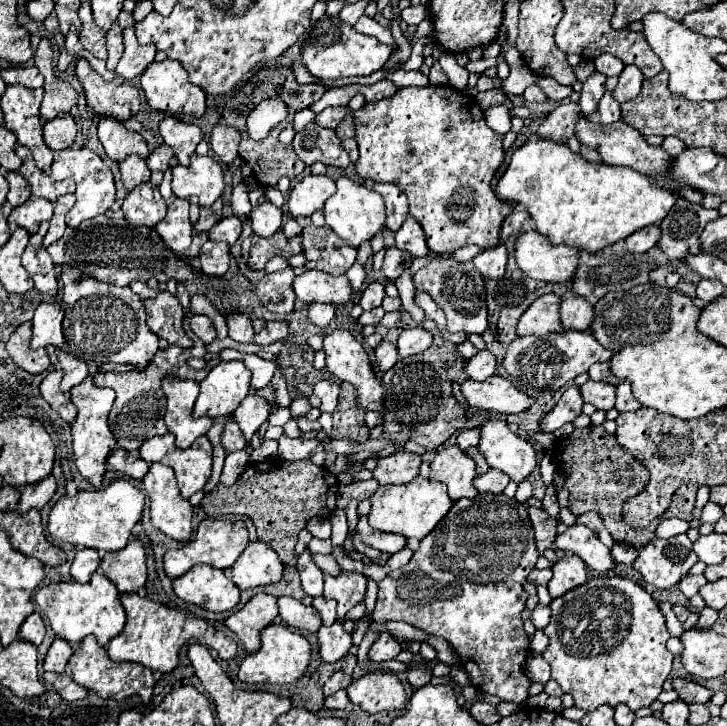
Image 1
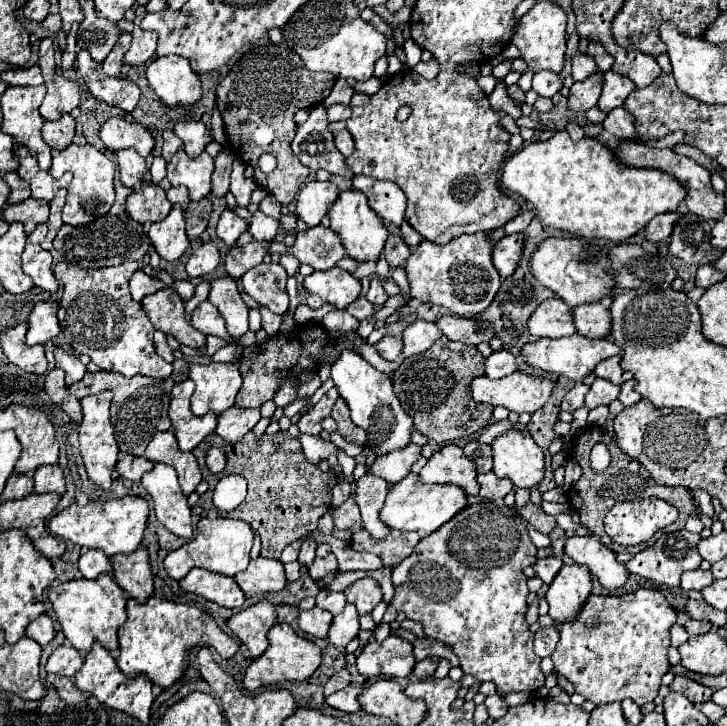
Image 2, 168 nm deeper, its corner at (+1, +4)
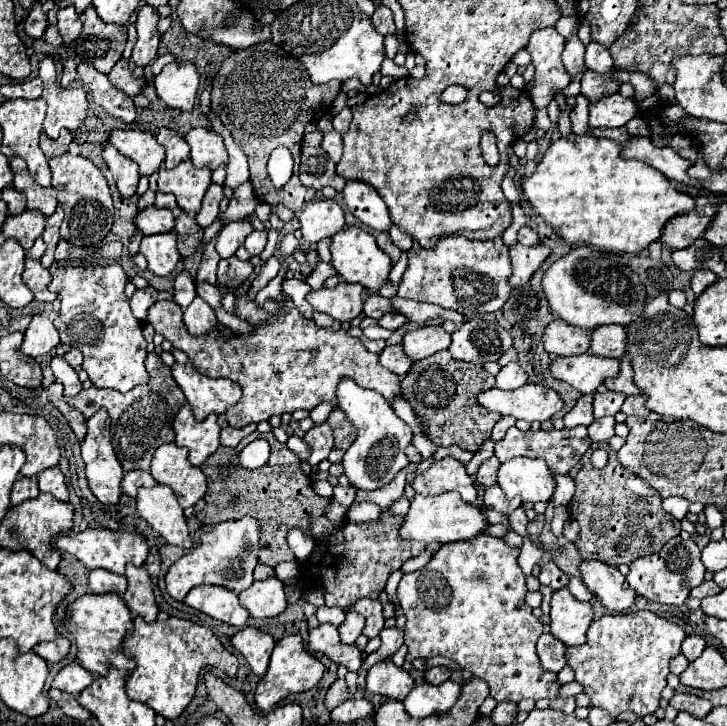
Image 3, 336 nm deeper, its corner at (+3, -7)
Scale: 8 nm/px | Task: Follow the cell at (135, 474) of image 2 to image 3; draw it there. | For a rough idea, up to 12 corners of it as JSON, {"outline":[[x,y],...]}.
{"outline":[[130,471],[122,479],[122,491],[136,497],[140,487],[154,487],[148,471]]}

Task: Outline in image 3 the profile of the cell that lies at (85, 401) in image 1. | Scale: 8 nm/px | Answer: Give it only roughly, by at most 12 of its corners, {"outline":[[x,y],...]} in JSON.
{"outline":[[110,417],[86,421],[82,459],[92,493],[116,505],[122,465],[110,443]]}

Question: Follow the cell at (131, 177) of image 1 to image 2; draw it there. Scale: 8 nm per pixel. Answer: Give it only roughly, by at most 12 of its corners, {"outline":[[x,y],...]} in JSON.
{"outline":[[132,148],[118,150],[120,180],[140,184],[146,162]]}

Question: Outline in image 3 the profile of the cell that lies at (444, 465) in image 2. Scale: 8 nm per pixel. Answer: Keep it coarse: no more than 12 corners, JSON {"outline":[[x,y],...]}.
{"outline":[[452,457],[416,475],[420,495],[458,491],[466,503],[478,499],[474,479]]}

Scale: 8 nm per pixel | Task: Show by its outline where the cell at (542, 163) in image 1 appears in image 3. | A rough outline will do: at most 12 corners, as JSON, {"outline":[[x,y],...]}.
{"outline":[[572,133],[522,177],[568,245],[632,255],[694,209],[616,141]]}

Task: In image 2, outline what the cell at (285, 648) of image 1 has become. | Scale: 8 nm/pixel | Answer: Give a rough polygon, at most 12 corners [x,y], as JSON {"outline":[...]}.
{"outline":[[290,624],[268,632],[270,646],[244,676],[244,688],[302,682],[322,662],[320,648]]}

